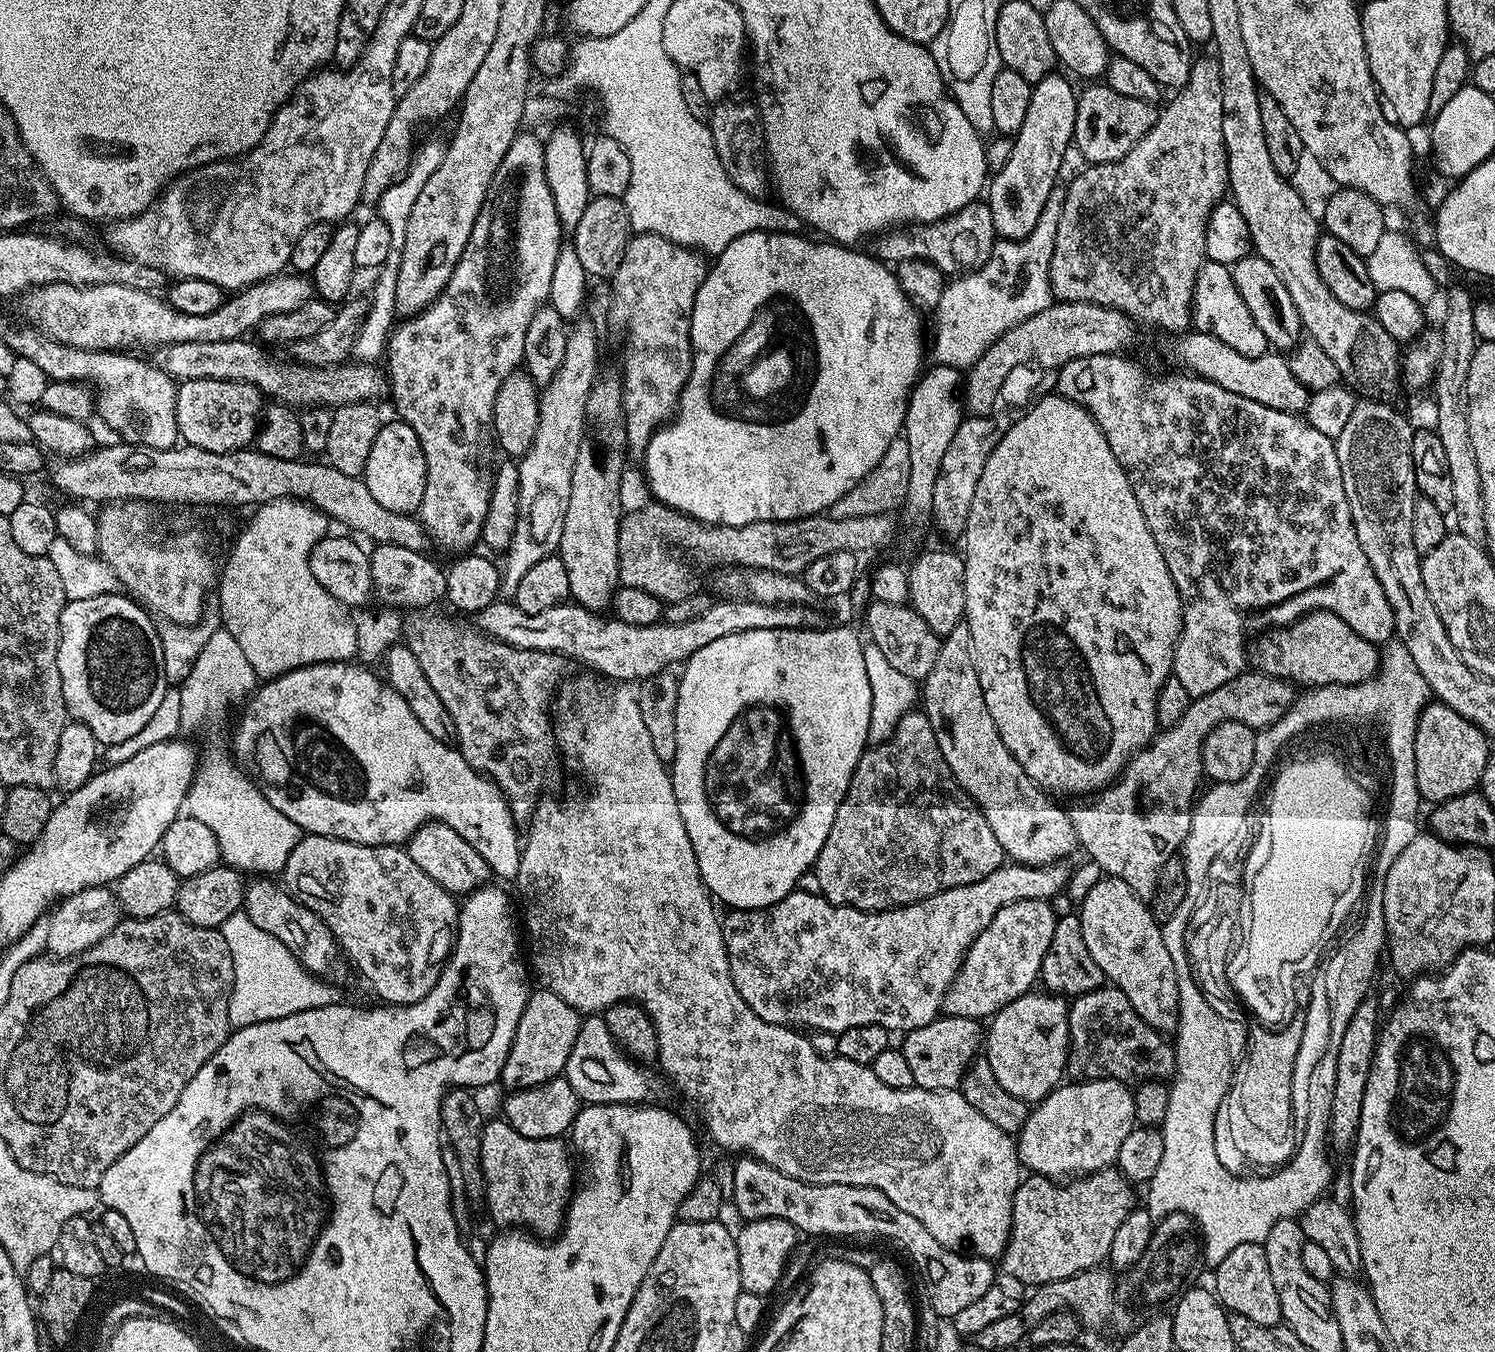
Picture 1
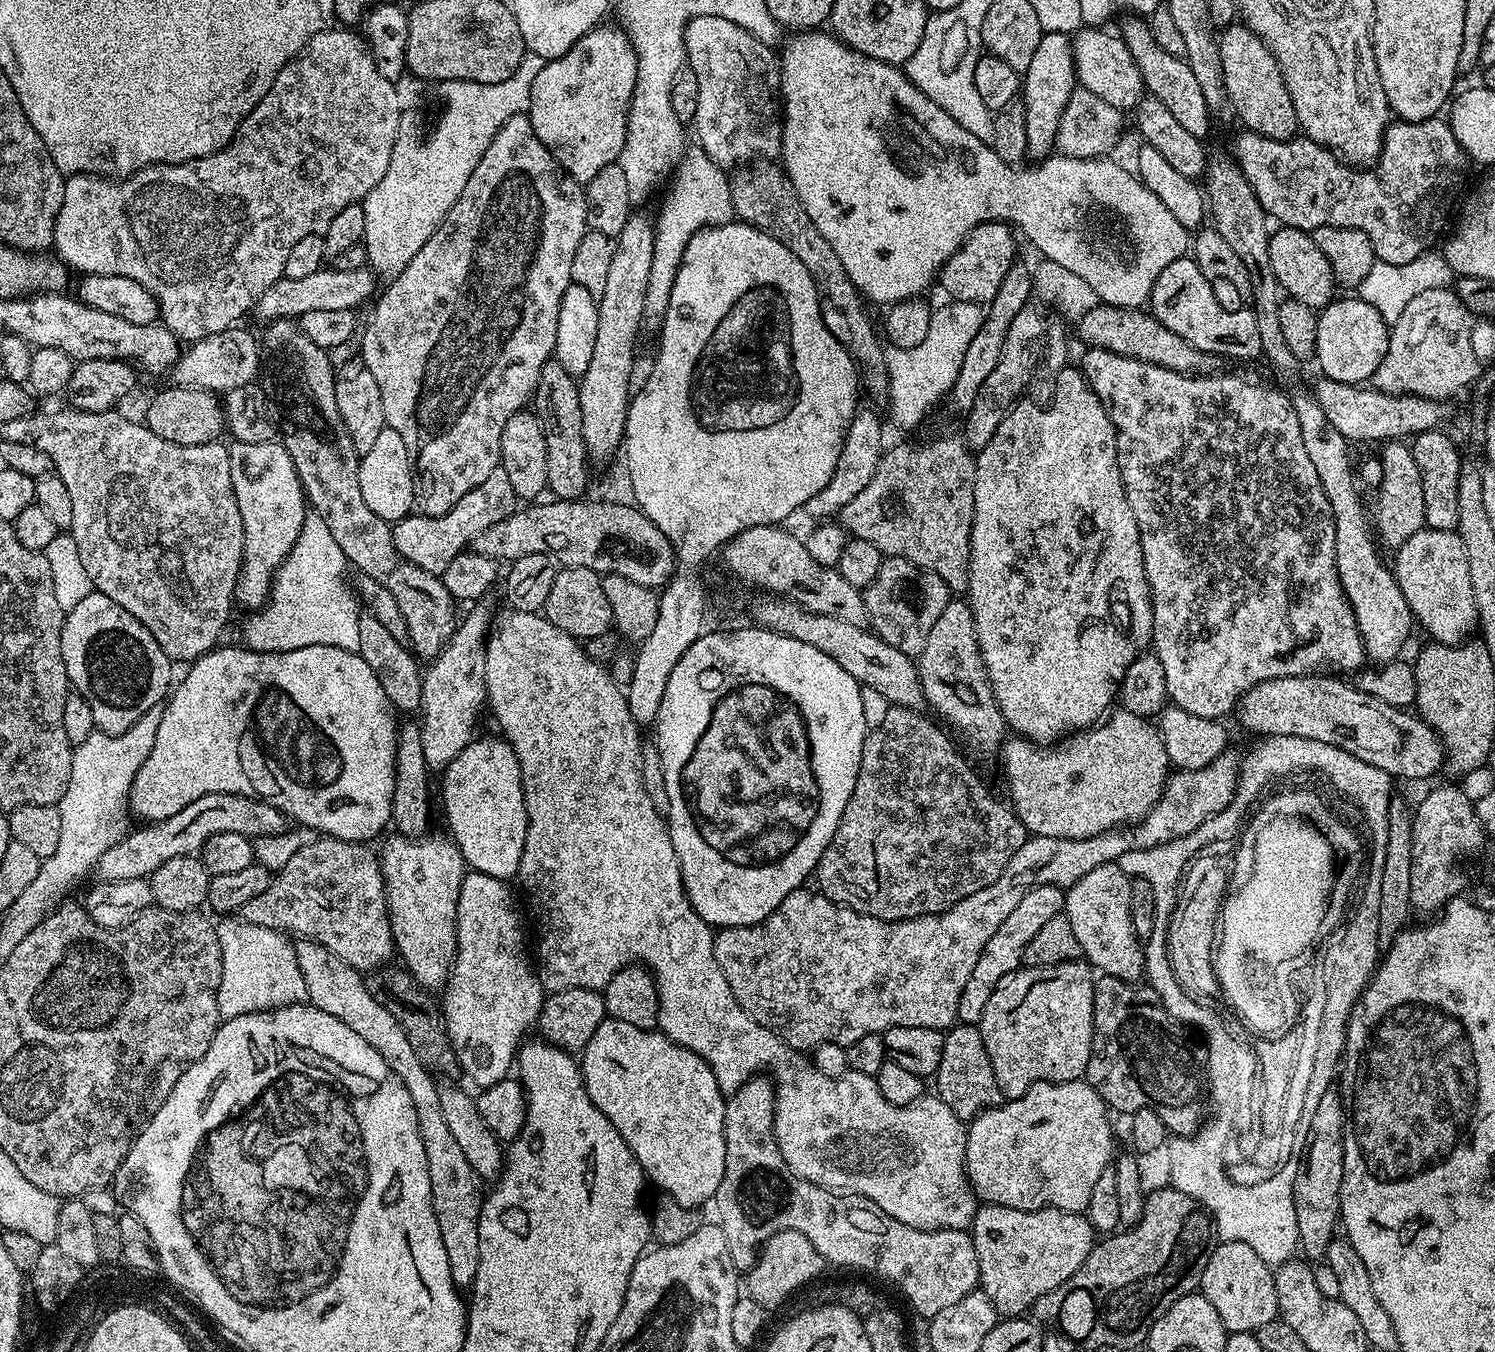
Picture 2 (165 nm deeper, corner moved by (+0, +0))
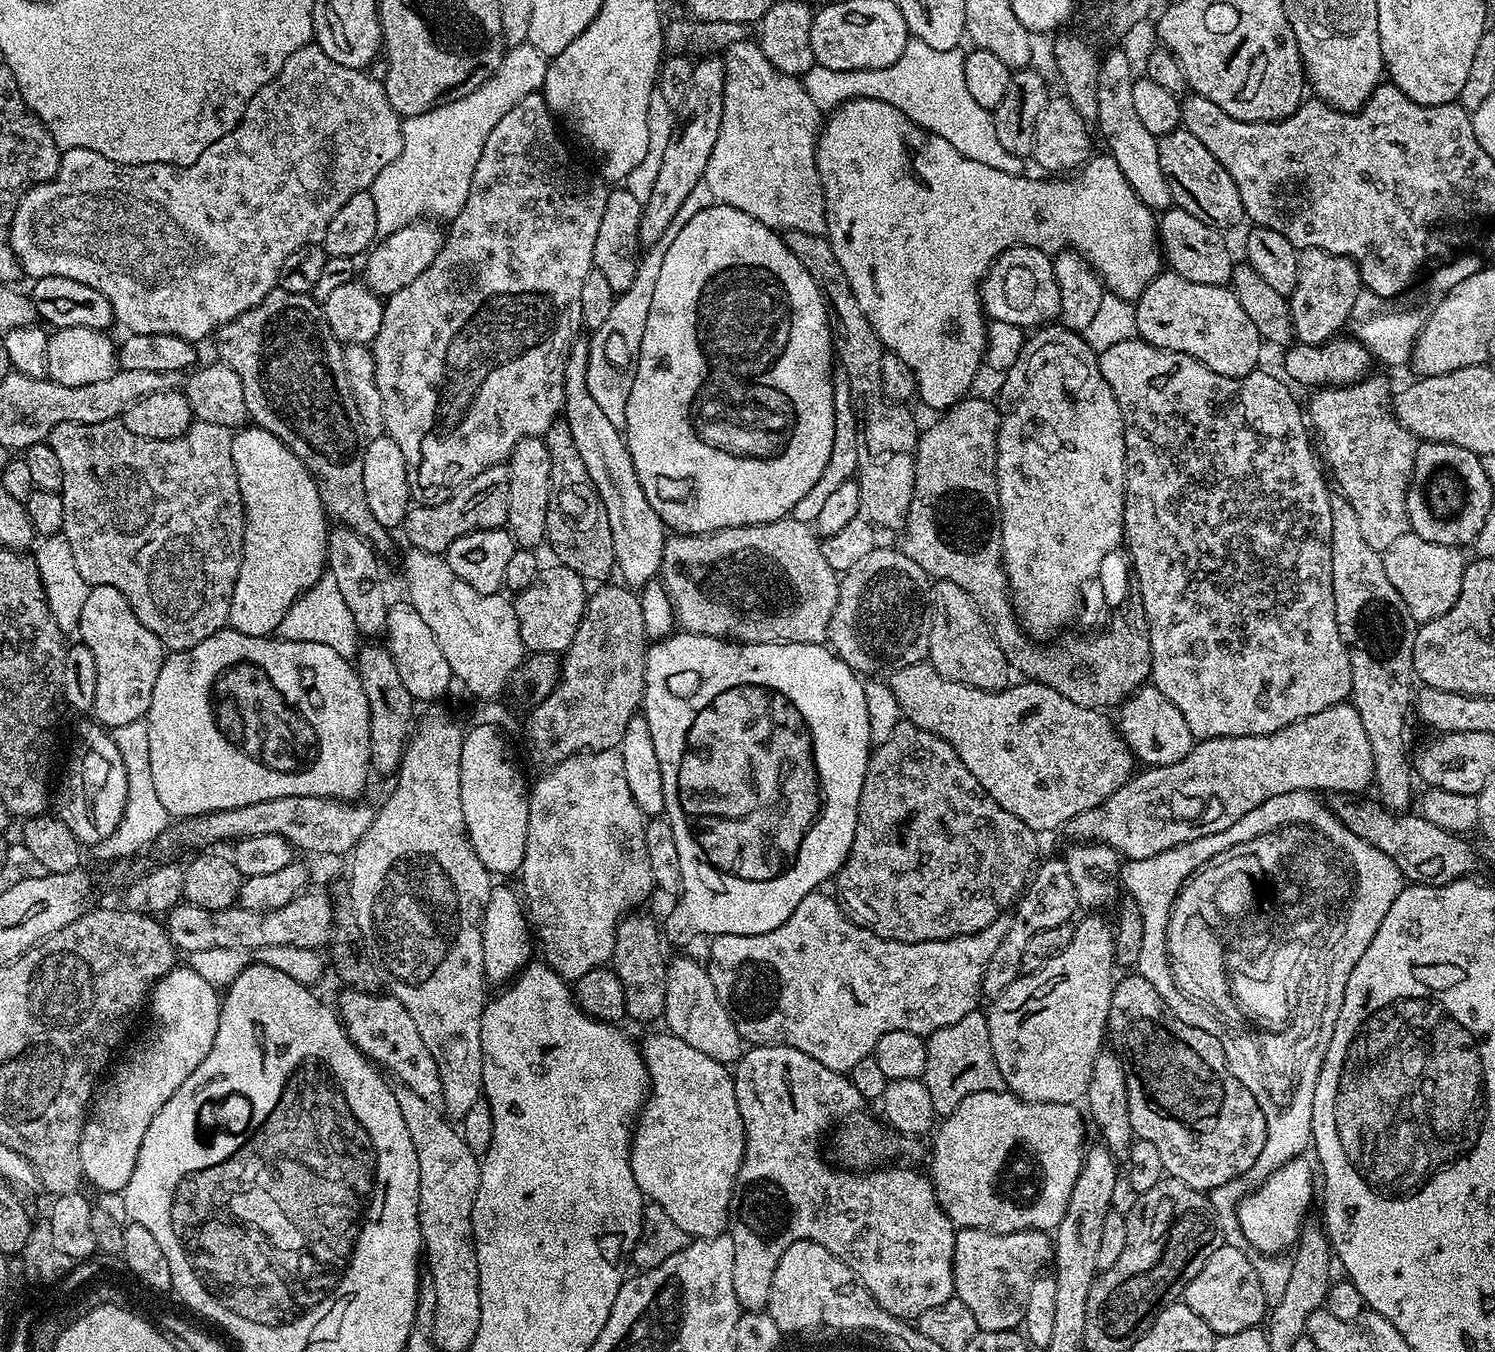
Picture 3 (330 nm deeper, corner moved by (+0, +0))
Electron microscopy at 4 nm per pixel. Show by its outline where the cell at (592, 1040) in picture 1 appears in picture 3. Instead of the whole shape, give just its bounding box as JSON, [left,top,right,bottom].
[628,1030,744,1238]

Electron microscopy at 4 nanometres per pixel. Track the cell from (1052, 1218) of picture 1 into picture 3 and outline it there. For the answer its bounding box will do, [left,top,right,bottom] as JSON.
[954,1228,1054,1332]

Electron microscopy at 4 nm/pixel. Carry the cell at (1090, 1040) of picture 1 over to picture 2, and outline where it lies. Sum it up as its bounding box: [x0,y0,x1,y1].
[1086,975,1206,1133]

